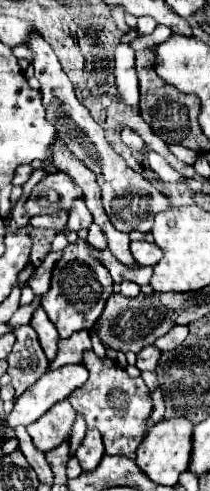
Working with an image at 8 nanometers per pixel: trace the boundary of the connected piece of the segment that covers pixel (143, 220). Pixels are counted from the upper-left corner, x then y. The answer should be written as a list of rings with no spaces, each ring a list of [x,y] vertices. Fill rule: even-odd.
[[[31,33],[27,43],[33,51],[33,69],[35,77],[41,83],[41,95],[43,95],[43,107],[47,109],[47,121],[55,127],[57,137],[65,141],[67,149],[97,175],[97,183],[101,187],[101,199],[103,209],[113,223],[117,231],[129,233],[129,231],[149,231],[153,225],[153,217],[159,211],[165,211],[171,207],[171,199],[163,193],[159,193],[149,179],[145,179],[141,173],[133,171],[125,159],[107,143],[102,127],[89,115],[89,111],[77,101],[73,85],[63,71],[57,55],[53,53],[51,45],[41,37],[41,33]]]

